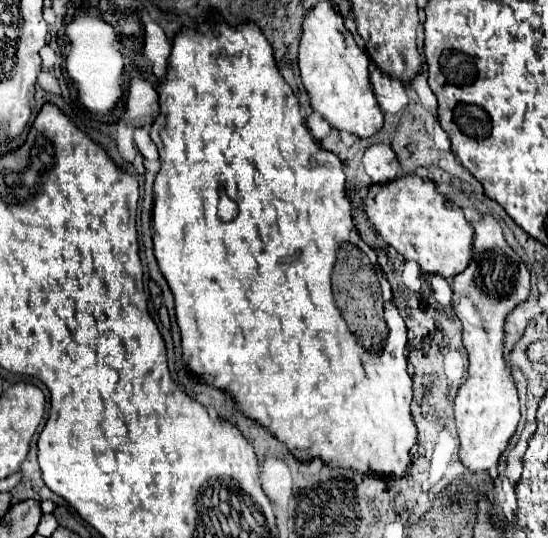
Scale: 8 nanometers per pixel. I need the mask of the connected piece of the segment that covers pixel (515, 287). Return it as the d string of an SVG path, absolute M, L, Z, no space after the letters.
M484 215L484 219L472 223L474 227L474 253L472 253L472 263L452 279L452 291L454 291L454 311L458 319L464 325L464 347L470 353L470 369L468 369L468 379L462 383L458 389L456 401L454 401L454 423L458 429L458 439L460 439L460 451L458 459L460 463L470 469L472 473L486 471L490 479L494 481L498 477L498 459L508 447L510 437L516 431L516 425L520 421L520 405L518 405L518 393L512 375L508 373L508 365L504 361L504 319L514 305L526 301L530 293L530 273L522 259L510 249L510 245L504 241L502 227L492 215Z

